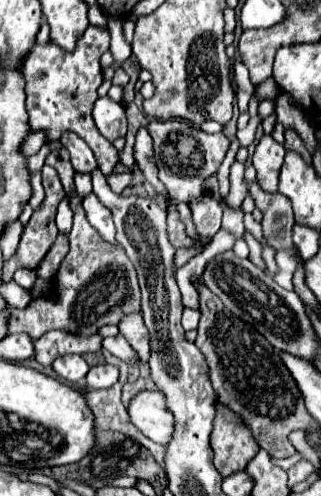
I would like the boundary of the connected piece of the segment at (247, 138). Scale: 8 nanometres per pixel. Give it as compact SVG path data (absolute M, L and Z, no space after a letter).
M251 97L251 101L249 101L251 121L249 121L249 125L247 125L245 129L237 131L237 139L239 139L239 145L241 145L241 147L249 147L249 145L253 143L253 139L255 139L255 129L257 129L257 125L261 123L261 119L257 117L257 103L255 103L253 99L255 99L255 97Z

